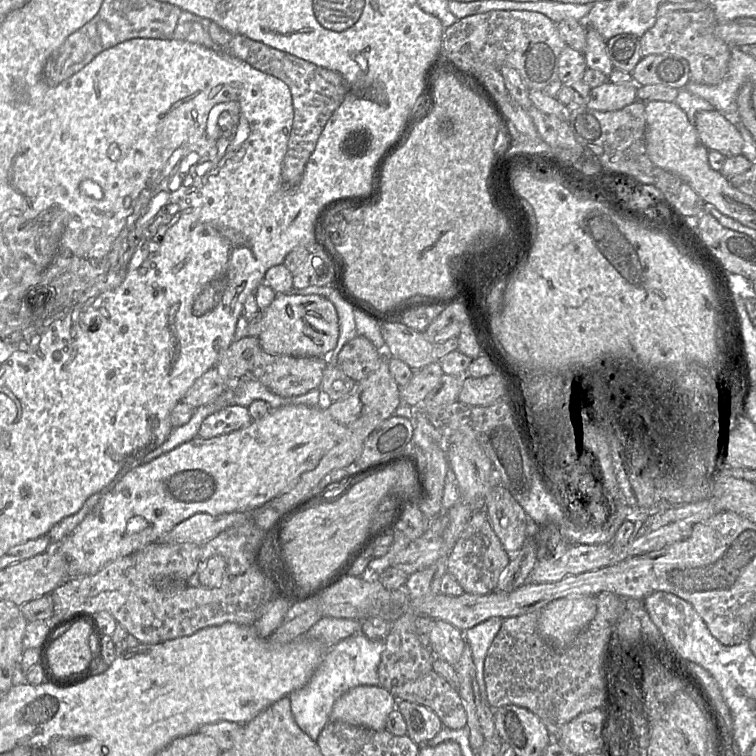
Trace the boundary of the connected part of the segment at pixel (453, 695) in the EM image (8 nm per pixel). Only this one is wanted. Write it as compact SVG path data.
M435 671L393 688L390 693L397 700L423 705L437 714L443 727L452 730L467 725L467 715L458 690Z

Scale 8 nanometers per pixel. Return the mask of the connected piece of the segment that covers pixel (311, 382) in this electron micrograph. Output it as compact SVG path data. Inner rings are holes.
M263 350L256 353L249 377L262 383L273 393L281 397L304 395L320 387L323 372L328 364L326 357L294 357L288 355L270 355Z

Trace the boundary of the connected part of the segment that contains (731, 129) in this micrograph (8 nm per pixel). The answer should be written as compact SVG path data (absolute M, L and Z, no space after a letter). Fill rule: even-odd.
M717 110L697 112L694 127L708 150L718 151L725 157L742 153L743 137L738 125L728 121Z

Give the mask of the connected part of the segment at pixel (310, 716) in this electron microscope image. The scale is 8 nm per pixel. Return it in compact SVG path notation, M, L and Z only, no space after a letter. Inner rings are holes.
M322 617L305 636L321 642L326 653L310 680L293 691L289 698L295 722L316 741L329 723L333 705L340 696L357 686L379 686L378 666L385 650L385 642L368 639L361 633L359 620L333 617Z

